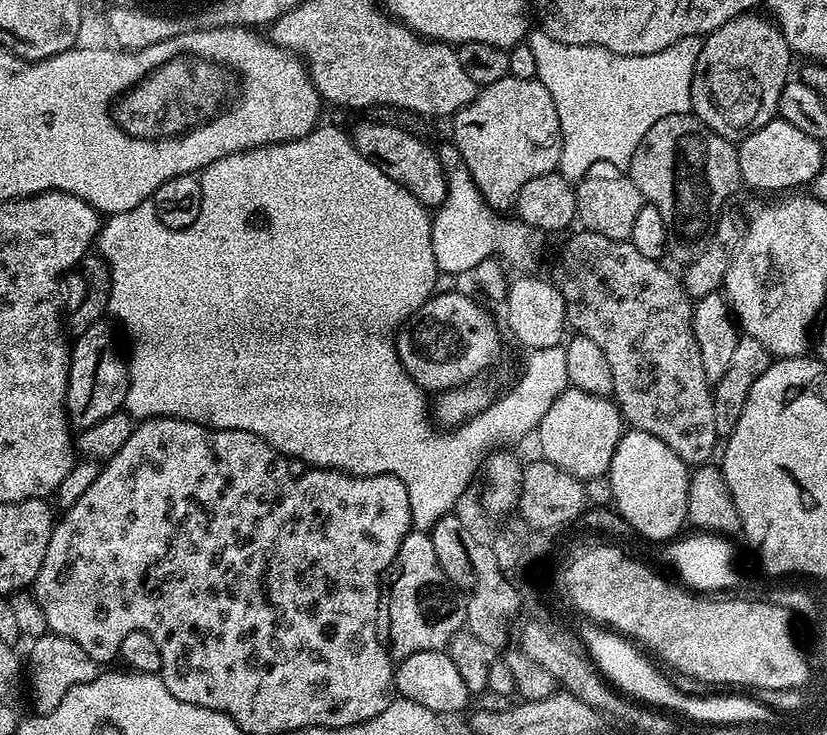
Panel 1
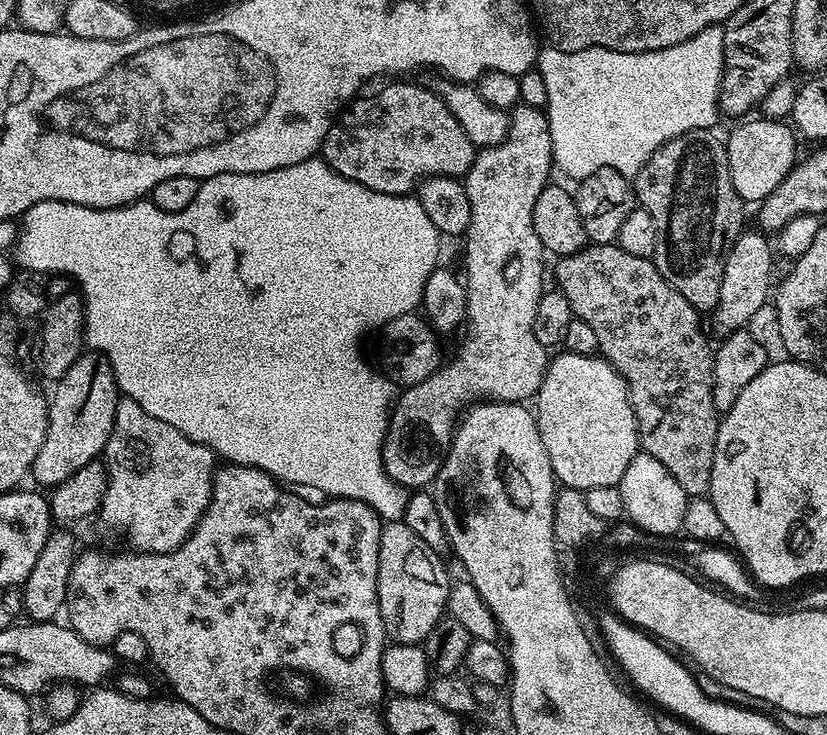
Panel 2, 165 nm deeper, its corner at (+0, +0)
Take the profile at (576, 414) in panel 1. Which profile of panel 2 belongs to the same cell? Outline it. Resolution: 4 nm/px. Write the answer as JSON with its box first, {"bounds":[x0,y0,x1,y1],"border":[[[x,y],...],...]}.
{"bounds":[534,350,640,492],"border":[[[567,350],[561,353],[561,356],[553,355],[549,359],[542,386],[534,397],[538,434],[542,438],[542,446],[546,446],[552,473],[563,487],[577,488],[580,492],[594,486],[617,486],[622,474],[626,474],[626,466],[630,466],[640,448],[638,422],[634,418],[626,382],[616,367],[599,354],[587,356]]]}

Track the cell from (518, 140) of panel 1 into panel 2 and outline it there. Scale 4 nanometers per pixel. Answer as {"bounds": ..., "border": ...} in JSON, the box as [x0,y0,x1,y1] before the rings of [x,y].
{"bounds":[382,103,554,490],"border":[[[519,103],[510,112],[508,137],[496,148],[479,149],[474,162],[470,166],[468,175],[463,177],[462,183],[465,188],[466,197],[470,200],[470,222],[468,231],[462,236],[462,242],[464,242],[464,272],[462,271],[462,276],[466,281],[464,297],[466,298],[466,306],[468,307],[466,323],[462,328],[464,341],[461,342],[460,349],[456,352],[456,357],[449,364],[447,361],[443,366],[437,368],[434,374],[430,374],[430,378],[426,378],[414,386],[403,389],[395,397],[392,411],[388,414],[388,429],[384,435],[384,445],[382,446],[384,473],[396,484],[401,484],[406,490],[424,490],[435,481],[438,470],[440,469],[440,461],[444,453],[452,445],[452,434],[456,431],[458,421],[465,409],[477,402],[499,402],[502,404],[528,402],[535,397],[537,390],[542,386],[542,378],[548,369],[550,352],[547,347],[543,346],[535,338],[535,312],[538,310],[540,297],[546,292],[546,286],[544,286],[544,259],[546,259],[546,253],[542,242],[538,242],[538,233],[535,232],[532,223],[534,222],[534,202],[537,200],[538,194],[542,194],[544,187],[550,183],[551,176],[548,175],[551,172],[554,172],[554,165],[552,162],[552,143],[550,142],[548,117],[541,109],[531,108],[530,106]]]}

